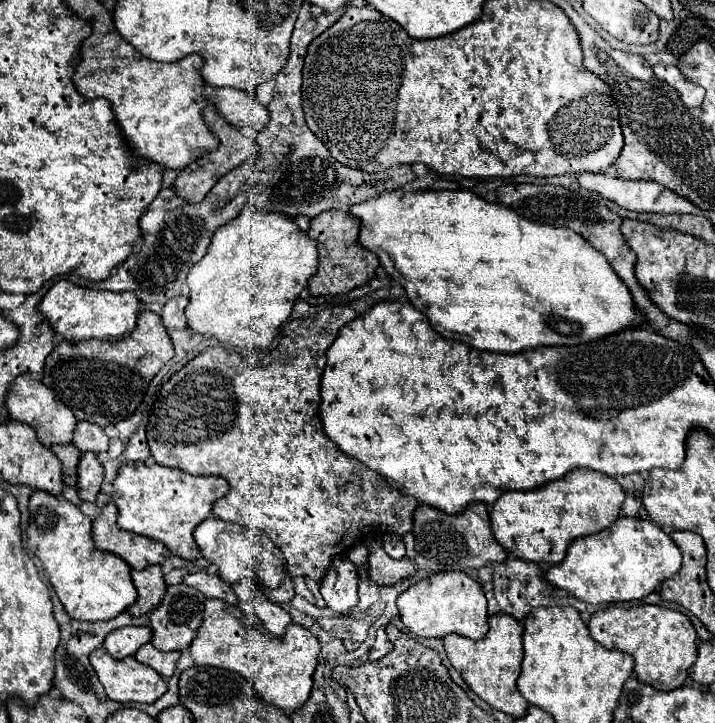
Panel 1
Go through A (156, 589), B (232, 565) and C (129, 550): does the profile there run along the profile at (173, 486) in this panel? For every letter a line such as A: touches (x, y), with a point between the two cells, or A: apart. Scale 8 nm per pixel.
A: apart
B: touches (193, 535)
C: touches (137, 532)

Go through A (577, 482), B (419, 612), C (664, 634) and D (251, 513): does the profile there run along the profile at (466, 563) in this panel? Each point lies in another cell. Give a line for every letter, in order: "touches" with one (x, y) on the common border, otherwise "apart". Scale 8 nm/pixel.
A: touches (493, 534)
B: touches (456, 569)
C: apart
D: touches (412, 516)

